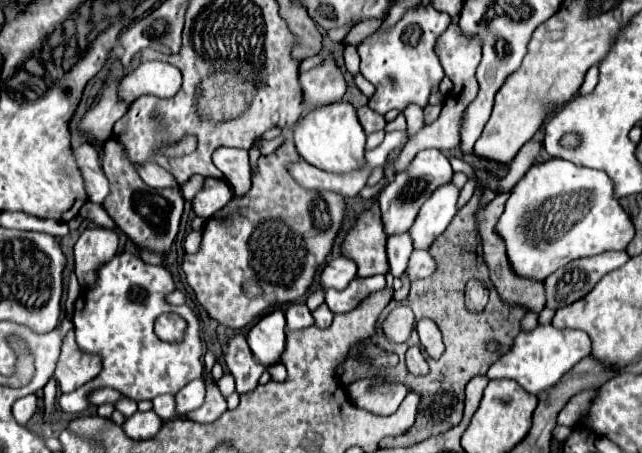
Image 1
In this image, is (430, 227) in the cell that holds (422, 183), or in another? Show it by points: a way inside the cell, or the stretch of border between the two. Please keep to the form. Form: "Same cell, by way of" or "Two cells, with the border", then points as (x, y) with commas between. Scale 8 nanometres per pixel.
Two cells, with the border (409, 231), (417, 219), (421, 206), (431, 197), (431, 194), (439, 186), (452, 181)

